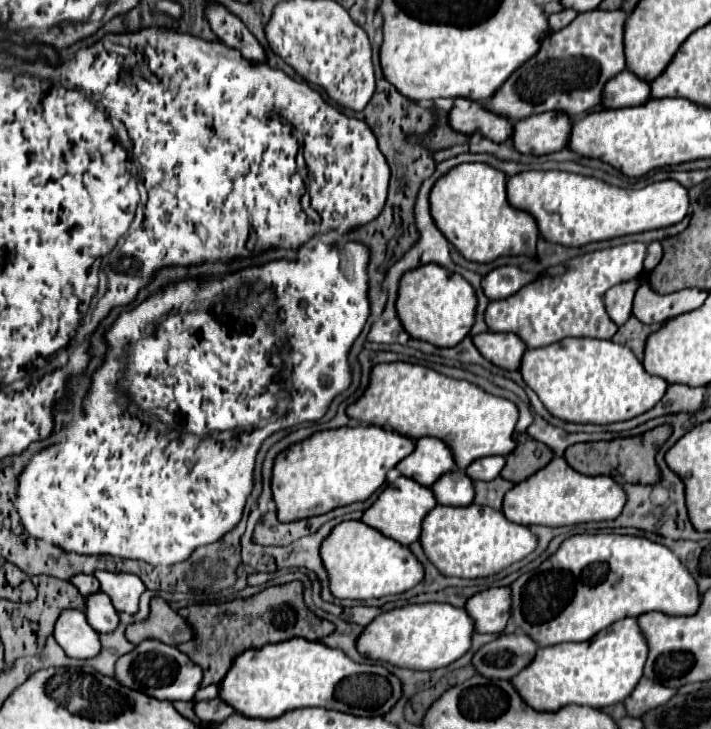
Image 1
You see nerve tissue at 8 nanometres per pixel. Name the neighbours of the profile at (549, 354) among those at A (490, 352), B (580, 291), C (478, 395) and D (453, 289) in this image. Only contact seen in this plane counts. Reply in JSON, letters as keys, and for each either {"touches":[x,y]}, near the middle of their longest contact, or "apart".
{"A":{"touches":[522,358]},"B":{"touches":[570,336]},"C":"apart","D":"apart"}

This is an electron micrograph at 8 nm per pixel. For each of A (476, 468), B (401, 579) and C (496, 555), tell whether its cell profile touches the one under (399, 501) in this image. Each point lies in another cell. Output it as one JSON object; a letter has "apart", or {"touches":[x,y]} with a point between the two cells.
{"A":"apart","B":{"touches":[383,534]},"C":{"touches":[422,522]}}

